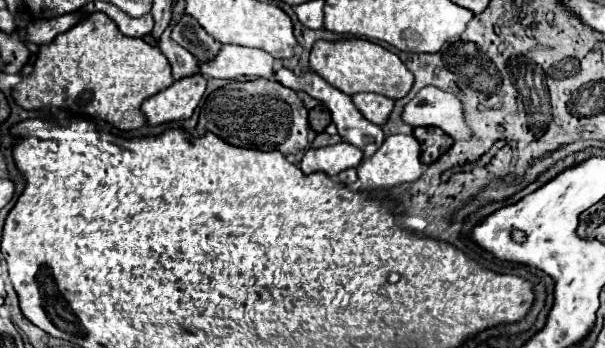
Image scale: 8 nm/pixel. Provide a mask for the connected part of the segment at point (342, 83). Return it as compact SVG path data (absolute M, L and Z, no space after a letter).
M356 37L340 41L316 41L310 51L310 67L332 87L348 95L360 91L372 91L390 99L400 99L410 91L414 83L412 73L406 69L406 65L400 61L396 53L368 39L356 39Z

